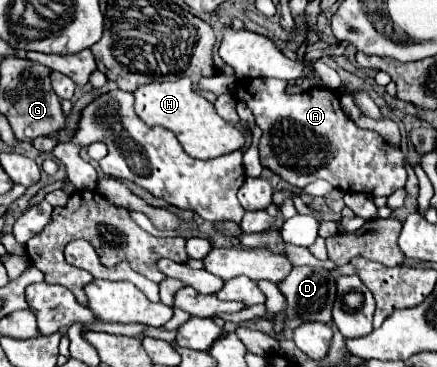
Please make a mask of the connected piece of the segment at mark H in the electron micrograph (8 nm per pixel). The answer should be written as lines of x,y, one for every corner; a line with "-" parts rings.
181,78
177,82
153,82
135,90
135,112
149,126
163,126
175,132
177,140
185,148
185,152
199,160
211,160
217,156
231,154
235,150
243,150
247,134
225,122
211,102
207,102
195,88
193,82

